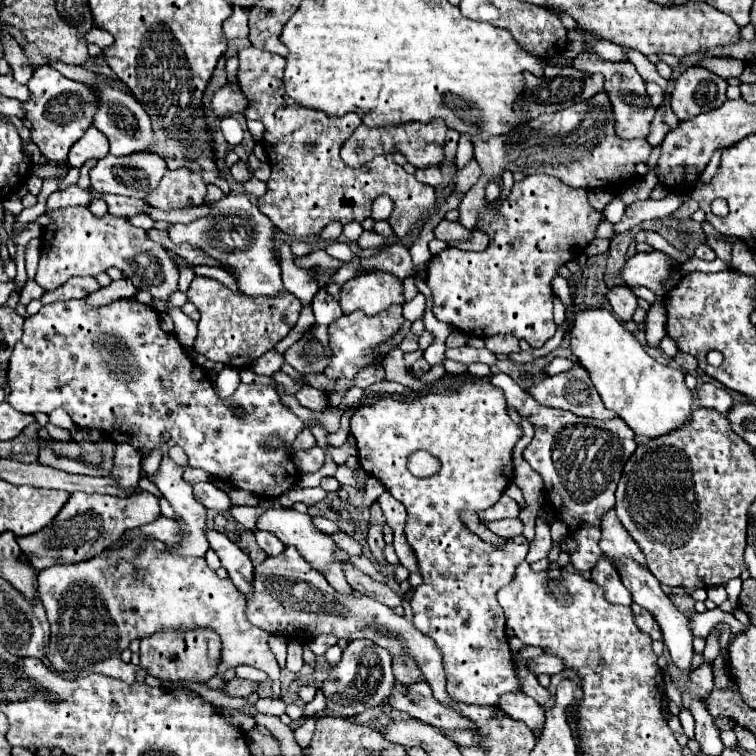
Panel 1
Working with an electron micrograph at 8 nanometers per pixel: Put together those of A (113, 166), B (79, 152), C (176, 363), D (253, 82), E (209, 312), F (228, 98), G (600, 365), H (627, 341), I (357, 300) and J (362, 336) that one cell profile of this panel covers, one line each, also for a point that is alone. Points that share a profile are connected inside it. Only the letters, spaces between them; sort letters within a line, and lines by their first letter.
A
B
C
D
E
F
G H
I
J

